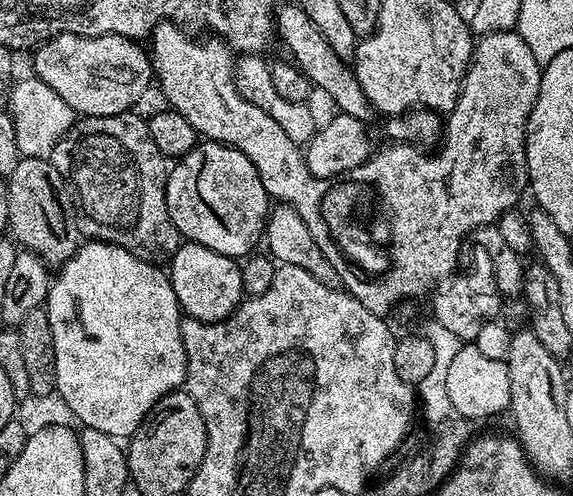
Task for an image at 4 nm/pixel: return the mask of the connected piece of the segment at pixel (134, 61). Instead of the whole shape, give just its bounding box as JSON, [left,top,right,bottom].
[31,32,154,117]

